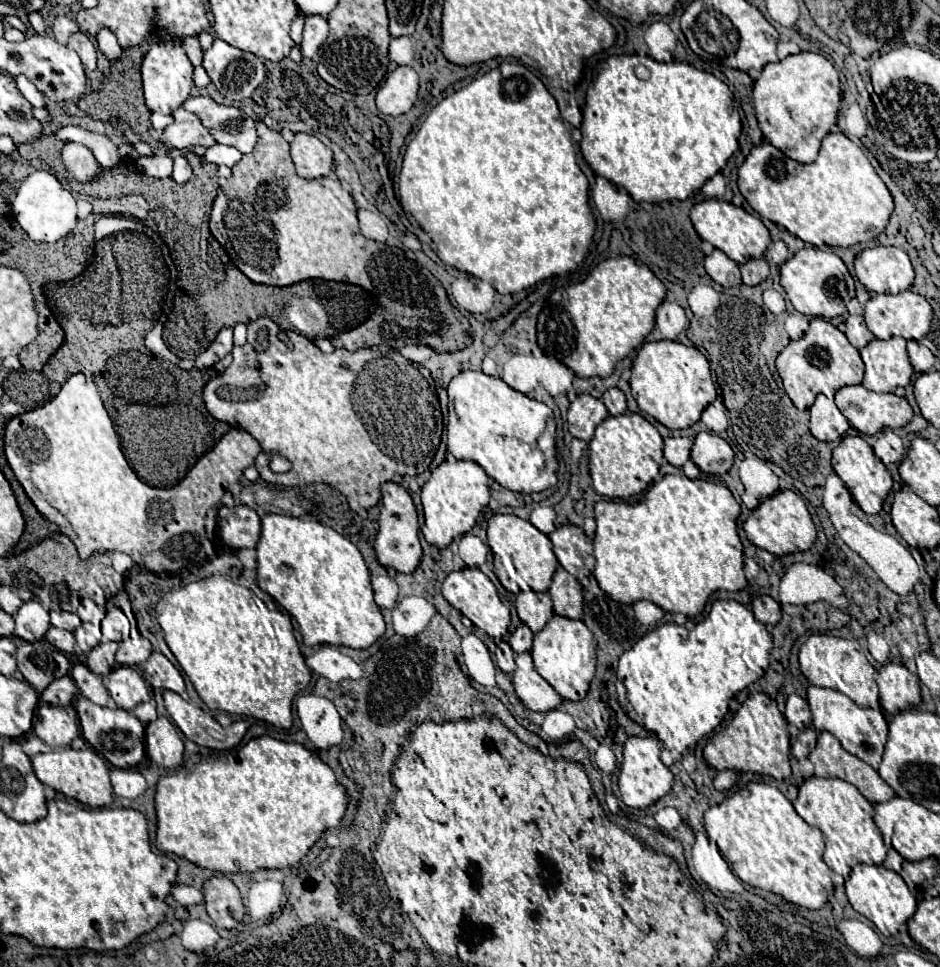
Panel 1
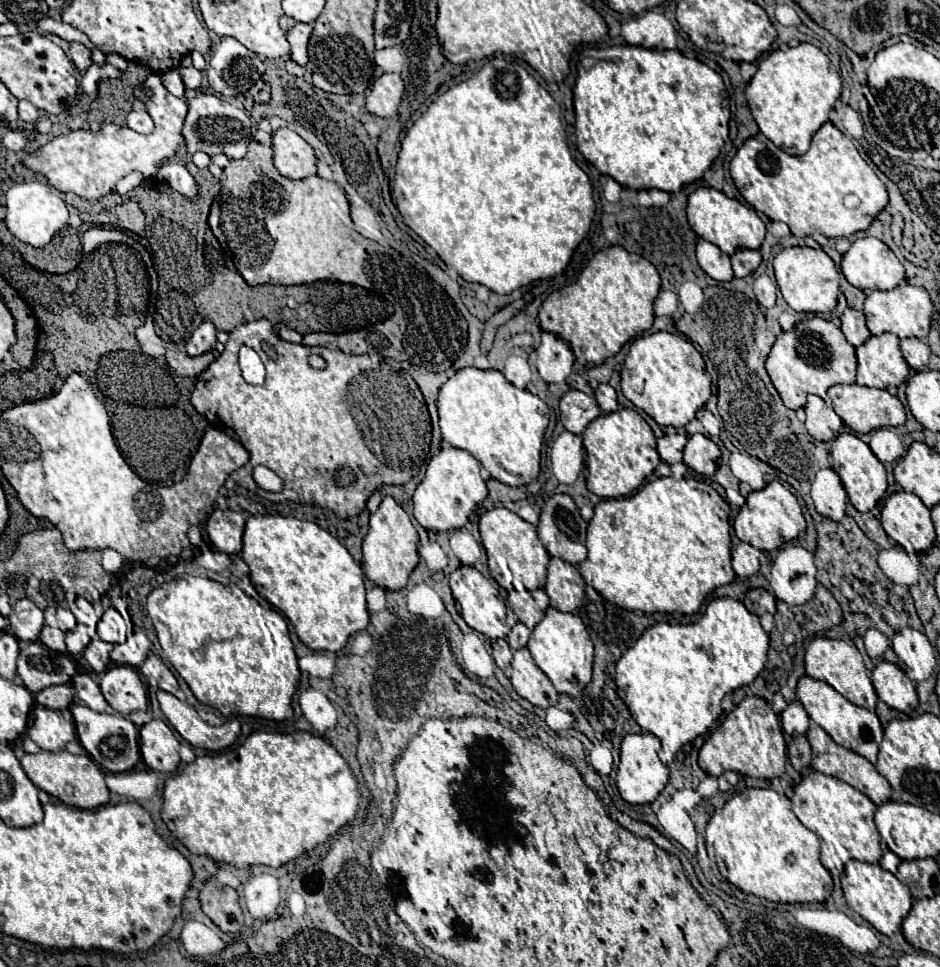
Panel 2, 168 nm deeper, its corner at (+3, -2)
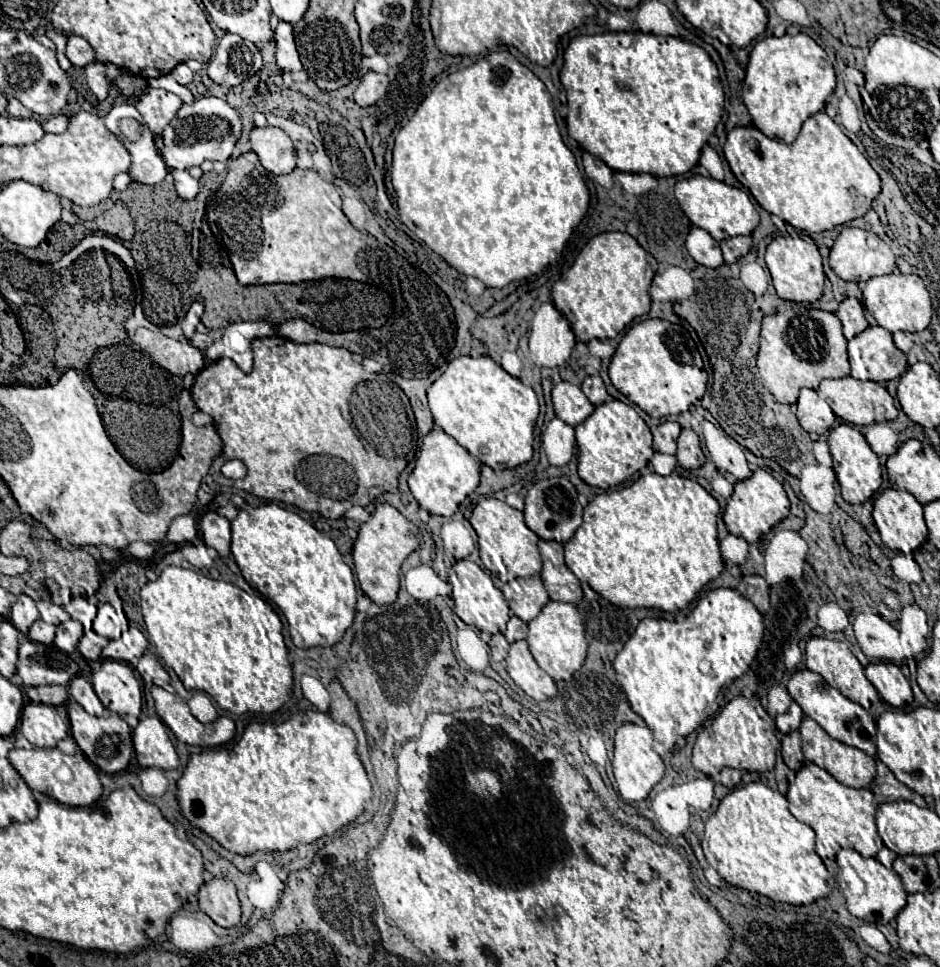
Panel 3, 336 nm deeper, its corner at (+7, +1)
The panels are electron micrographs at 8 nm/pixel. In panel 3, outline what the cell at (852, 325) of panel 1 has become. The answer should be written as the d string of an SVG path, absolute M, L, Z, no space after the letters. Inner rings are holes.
M845 298L839 304L835 316L841 320L843 334L845 334L847 340L855 338L857 334L861 334L869 326L867 320L865 320L865 314L863 314L863 306L857 298Z

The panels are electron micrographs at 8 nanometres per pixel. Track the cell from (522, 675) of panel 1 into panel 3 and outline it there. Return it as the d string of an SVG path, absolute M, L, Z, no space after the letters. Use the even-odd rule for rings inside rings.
M517 640L511 644L507 656L507 672L513 682L535 700L547 700L557 696L557 686L553 678L539 668L525 640Z

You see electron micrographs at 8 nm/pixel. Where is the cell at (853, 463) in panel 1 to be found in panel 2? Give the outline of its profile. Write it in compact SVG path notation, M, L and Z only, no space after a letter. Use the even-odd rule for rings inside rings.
M841 433L835 437L831 445L831 457L833 457L831 467L841 477L851 505L861 513L871 511L877 505L877 501L885 495L885 489L887 489L887 475L885 475L883 463L877 463L877 459L873 459L873 451L869 451L869 445L863 443L853 433Z

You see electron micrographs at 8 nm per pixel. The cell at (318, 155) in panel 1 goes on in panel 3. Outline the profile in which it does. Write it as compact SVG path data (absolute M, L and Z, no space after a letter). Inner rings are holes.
M253 128L253 152L257 152L261 166L271 174L291 174L297 168L297 150L293 140L281 128Z

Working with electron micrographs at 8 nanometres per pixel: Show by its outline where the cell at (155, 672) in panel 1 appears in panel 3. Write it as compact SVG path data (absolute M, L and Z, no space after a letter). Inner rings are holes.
M146 651L143 654L135 669L144 683L150 683L151 685L161 686L165 690L171 690L169 674L165 672L161 662L151 652Z

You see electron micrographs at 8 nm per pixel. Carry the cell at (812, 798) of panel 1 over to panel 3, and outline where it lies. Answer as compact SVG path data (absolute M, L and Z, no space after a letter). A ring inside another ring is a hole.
M807 762L805 768L797 770L795 782L789 784L787 800L791 814L815 830L815 851L822 859L835 859L840 848L853 848L865 858L873 858L879 852L875 844L875 810L879 802L871 790L843 786L829 772Z

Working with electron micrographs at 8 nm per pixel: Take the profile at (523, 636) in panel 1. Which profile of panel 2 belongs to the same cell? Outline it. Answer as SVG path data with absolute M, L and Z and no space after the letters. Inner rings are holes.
M515 623L515 627L511 629L511 633L509 633L509 637L507 637L511 649L515 651L515 649L525 647L527 641L529 641L529 635L531 635L531 631L529 631L523 623Z

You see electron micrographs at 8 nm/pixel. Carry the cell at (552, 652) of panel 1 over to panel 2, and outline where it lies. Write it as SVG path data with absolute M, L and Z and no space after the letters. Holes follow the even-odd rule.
M553 607L545 611L545 617L539 621L539 625L533 629L527 649L531 651L537 667L551 679L553 687L559 693L567 695L579 695L583 687L591 681L591 665L594 659L594 645L587 635L587 629L579 615L575 613L563 613Z

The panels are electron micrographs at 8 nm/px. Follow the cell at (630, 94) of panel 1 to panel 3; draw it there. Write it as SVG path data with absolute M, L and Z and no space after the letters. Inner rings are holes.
M605 32L575 36L565 50L561 84L567 92L567 130L585 152L603 160L613 172L651 174L655 178L687 174L701 156L703 146L721 122L723 88L709 54L681 38L643 32Z

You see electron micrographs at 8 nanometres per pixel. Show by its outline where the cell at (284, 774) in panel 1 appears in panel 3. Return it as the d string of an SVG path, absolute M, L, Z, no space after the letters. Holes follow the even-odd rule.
M317 710L299 712L283 724L251 724L231 750L217 748L193 754L183 776L177 780L177 802L183 818L229 852L243 856L257 850L265 854L287 852L299 844L309 844L321 836L333 834L353 822L371 796L373 790L355 754L351 728L333 722L329 714Z

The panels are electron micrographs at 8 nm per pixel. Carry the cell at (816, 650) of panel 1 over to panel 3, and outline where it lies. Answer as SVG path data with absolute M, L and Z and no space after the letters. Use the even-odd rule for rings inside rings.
M811 638L805 648L805 664L811 672L823 676L829 686L837 688L845 698L861 704L865 710L871 710L871 706L879 702L877 690L865 678L865 668L859 664L859 660L853 656L853 652L849 650L849 646L845 642L829 640L829 638Z

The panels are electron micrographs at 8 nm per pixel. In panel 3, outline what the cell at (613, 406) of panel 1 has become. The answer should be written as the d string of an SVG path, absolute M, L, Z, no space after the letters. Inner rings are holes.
M587 376L587 378L583 380L583 384L581 384L581 390L583 390L583 394L585 394L595 406L603 404L603 402L609 398L601 376Z

